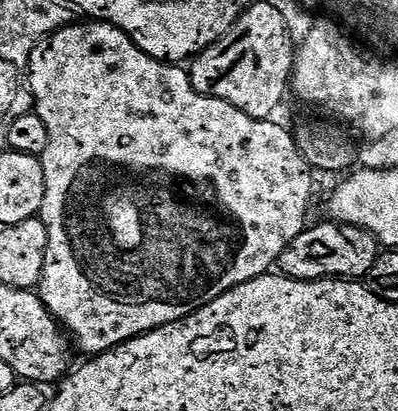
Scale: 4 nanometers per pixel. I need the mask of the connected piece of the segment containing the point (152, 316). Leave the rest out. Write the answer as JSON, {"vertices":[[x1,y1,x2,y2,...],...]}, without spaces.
{"vertices":[[78,21,71,26,62,27,58,31,53,31,51,35,46,36,42,42,34,46,34,52,30,58,28,68,28,90,31,100,36,104,36,114,40,117,40,120,44,121,44,125,48,129,48,145,40,156,42,168,44,169,44,185,46,186,44,189,44,205,40,212,40,218,43,225,46,226,46,232,49,235,48,245,45,249,45,259,58,257,56,253,60,251,60,265,58,265,60,271,42,271,42,281,40,284,42,303,54,314,55,319,68,332,71,340,76,344,77,350,79,347,84,353,83,356,93,357,95,355,102,355,105,351,112,351,122,343,127,343,128,340,135,339,138,335,148,333,152,329,180,321,184,317,188,317,193,311,198,311,204,305,216,301,216,297,228,293,236,285,244,285,256,277,267,274,277,264,279,257,284,253,284,249,288,249,288,245,292,241,296,241,296,237,300,237,300,233,305,231,308,226,306,214,310,211,310,194,314,191,313,177,315,178,315,176,312,174,310,164,302,156,302,151,298,147,297,138,291,132,289,135,280,124,274,123,275,121,271,121,270,119,253,119,244,113,240,113,240,109,228,105,228,101,220,101,219,99,213,99,211,95,196,93,196,89,190,80,190,72,185,66,154,59,151,55,144,53,138,48,122,30,112,26,110,23,101,21,86,22,90,23,81,23,81,21]]}

